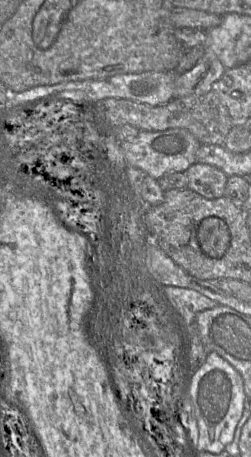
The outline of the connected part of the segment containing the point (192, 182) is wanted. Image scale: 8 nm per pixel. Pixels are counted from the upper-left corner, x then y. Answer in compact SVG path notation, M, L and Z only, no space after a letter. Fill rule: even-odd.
M195 162L186 171L187 188L206 199L224 196L227 182L226 174L219 168Z

